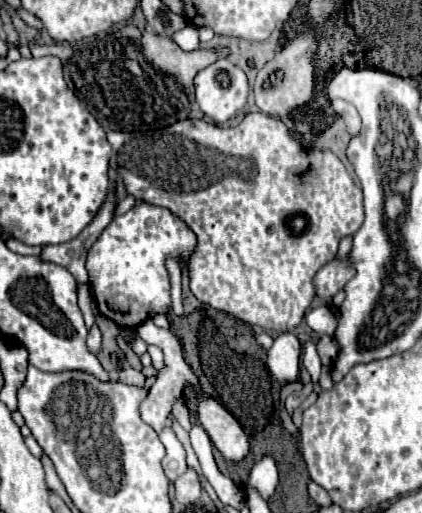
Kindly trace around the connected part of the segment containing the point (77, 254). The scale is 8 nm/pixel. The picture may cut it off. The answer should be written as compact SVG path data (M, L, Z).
M111 192L107 202L103 204L101 212L95 216L95 220L89 226L85 226L85 230L79 236L75 236L69 242L63 242L63 244L45 246L41 252L41 258L55 262L59 266L65 266L75 276L77 282L87 282L89 280L87 268L85 268L87 252L93 246L93 242L99 238L101 230L105 230L105 226L111 222L113 210L115 210L115 196Z

